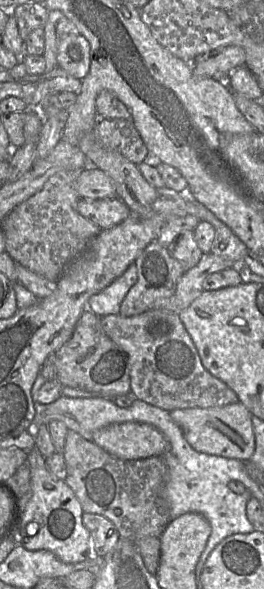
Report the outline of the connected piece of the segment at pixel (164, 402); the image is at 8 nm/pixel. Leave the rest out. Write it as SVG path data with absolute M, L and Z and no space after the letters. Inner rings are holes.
M149 310L132 317L119 314L101 317L105 334L127 354L131 393L138 400L168 412L237 403L236 393L202 365L198 351L178 313Z

